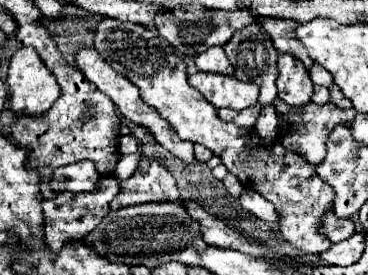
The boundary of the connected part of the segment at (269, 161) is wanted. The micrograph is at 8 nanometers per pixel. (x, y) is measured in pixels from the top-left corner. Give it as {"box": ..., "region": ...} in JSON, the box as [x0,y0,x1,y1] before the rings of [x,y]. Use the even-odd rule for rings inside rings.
{"box":[94,17,334,255],"region":[[[104,17],[94,31],[94,49],[114,71],[124,75],[140,89],[140,99],[146,105],[154,107],[164,119],[168,119],[180,139],[188,139],[192,143],[208,147],[222,159],[228,171],[236,175],[244,187],[248,187],[250,183],[250,189],[262,193],[270,203],[274,203],[280,233],[288,243],[308,255],[322,253],[332,245],[324,235],[318,233],[324,211],[330,209],[334,203],[332,187],[328,187],[328,183],[324,183],[316,175],[314,167],[306,159],[282,147],[278,139],[268,141],[262,139],[254,127],[242,129],[232,123],[220,121],[216,109],[194,87],[188,85],[184,61],[174,53],[164,37],[142,25]]]}

